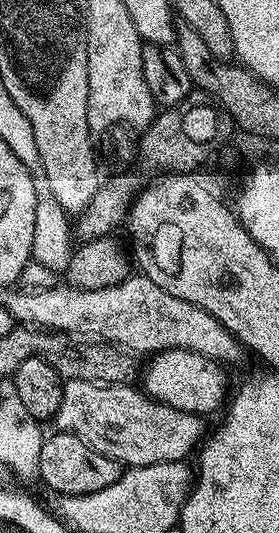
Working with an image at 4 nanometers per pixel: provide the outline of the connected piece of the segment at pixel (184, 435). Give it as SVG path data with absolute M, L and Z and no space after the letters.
M69 380L64 383L61 394L61 404L55 414L54 427L60 432L74 432L93 450L113 458L120 466L136 468L149 466L157 462L188 459L187 455L194 453L204 439L204 417L195 415L194 412L178 412L164 404L152 402L138 387L126 384L94 384Z

